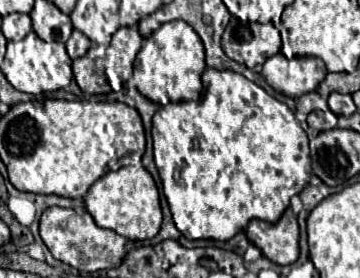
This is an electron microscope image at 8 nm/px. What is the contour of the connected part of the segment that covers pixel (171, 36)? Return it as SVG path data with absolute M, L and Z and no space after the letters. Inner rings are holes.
M173 20L157 28L149 38L143 40L143 48L135 58L133 82L145 98L165 106L169 102L199 100L203 90L201 84L203 70L205 70L205 50L201 38L187 22Z

